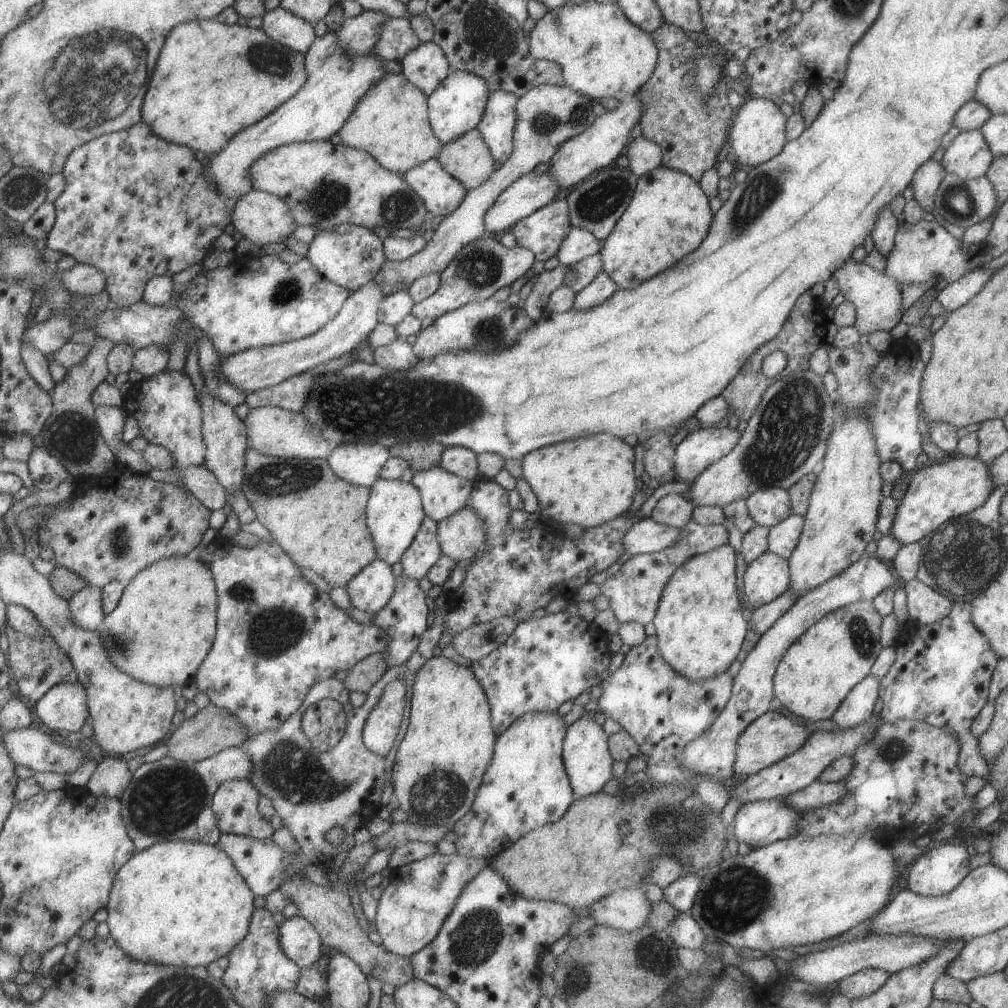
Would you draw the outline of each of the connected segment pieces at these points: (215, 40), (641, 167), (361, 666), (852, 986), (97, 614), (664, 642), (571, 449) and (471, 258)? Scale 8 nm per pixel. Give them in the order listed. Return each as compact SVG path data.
M213 19L181 23L167 38L142 106L142 120L167 142L190 146L204 154L220 153L242 130L257 124L293 98L307 83L306 54L271 38L262 28L226 25Z
M642 134L631 138L623 153L628 158L628 168L637 177L661 165L661 149Z
M375 653L358 662L342 676L342 679L351 692L359 691L367 694L389 667L384 654Z
M863 969L839 980L838 991L850 999L861 998L883 986L889 975L881 969Z
M87 585L70 600L74 621L84 629L100 629L107 616L104 611L103 589Z
M725 544L688 558L669 575L660 594L652 620L659 654L675 672L691 681L700 681L726 671L737 656L743 636L749 629L741 615L735 591L735 553L731 545Z
M591 434L591 436L575 438L569 442L561 442L555 446L544 446L526 454L522 460L524 478L539 500L541 515L551 519L556 527L566 523L579 524L583 529L602 525L623 514L631 506L633 492L636 492L633 448L627 446L621 438L615 438L611 434Z
M487 232L457 253L450 265L440 274L442 283L439 290L427 300L416 303L412 313L421 320L427 316L436 319L469 303L490 299L501 288L511 286L515 280L523 278L529 270L532 271L531 266L535 264L536 259L532 250L519 244L508 248L503 246L494 234Z

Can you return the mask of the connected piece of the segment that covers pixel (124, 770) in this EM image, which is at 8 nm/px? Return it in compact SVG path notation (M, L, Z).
M106 757L97 763L86 786L93 794L119 799L127 790L133 775L134 772L129 770L129 764L122 757Z

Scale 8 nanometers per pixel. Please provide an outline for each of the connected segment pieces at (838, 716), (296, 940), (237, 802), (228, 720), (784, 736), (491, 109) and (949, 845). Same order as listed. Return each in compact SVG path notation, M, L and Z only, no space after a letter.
M869 673L847 692L830 719L843 729L867 720L873 712L879 687L875 676Z
M299 914L280 924L280 943L283 952L301 968L316 965L324 945L316 926Z
M249 779L224 782L214 796L214 809L222 832L271 839L275 830L259 812L259 796L261 793Z
M211 702L197 713L186 718L180 727L167 741L167 753L169 757L185 762L199 762L215 756L228 748L239 748L248 739L247 727L225 707L217 706Z
M767 711L759 715L736 740L736 759L732 769L735 774L747 776L771 766L774 762L793 754L809 735L807 728L800 724L800 719L787 717L778 711Z
M506 90L493 91L485 116L478 126L494 157L501 164L507 162L514 153L519 99L519 96Z
M940 838L937 848L919 855L907 867L907 886L912 893L924 897L936 897L951 892L967 876L971 869L970 855L962 841Z

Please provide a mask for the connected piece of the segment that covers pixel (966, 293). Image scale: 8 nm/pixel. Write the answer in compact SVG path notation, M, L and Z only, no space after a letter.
M975 267L964 272L958 279L947 283L936 294L935 303L943 307L947 312L963 306L981 290L991 273L989 270L982 270L981 267Z

